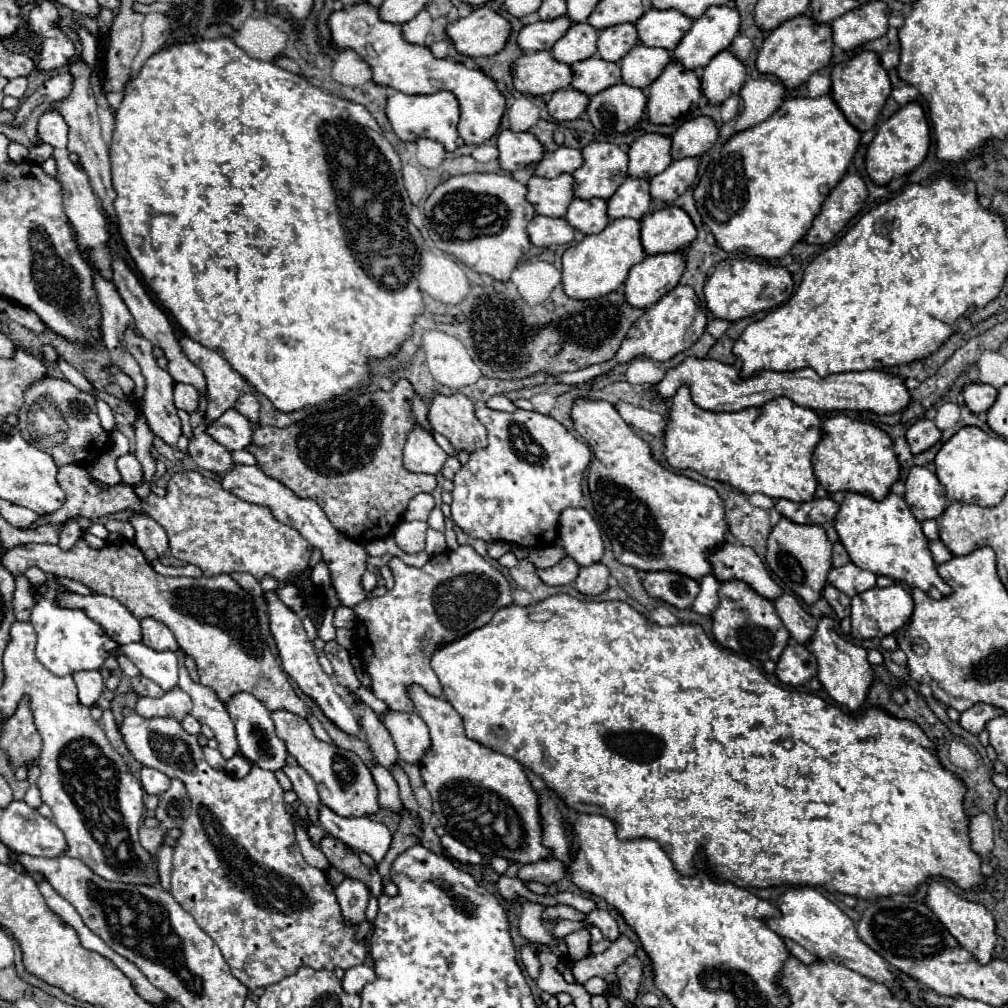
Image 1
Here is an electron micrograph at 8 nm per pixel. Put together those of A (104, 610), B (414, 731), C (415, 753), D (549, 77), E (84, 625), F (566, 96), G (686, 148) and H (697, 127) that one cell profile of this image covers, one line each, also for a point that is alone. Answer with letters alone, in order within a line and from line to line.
A
B C
D
E
F
G H

